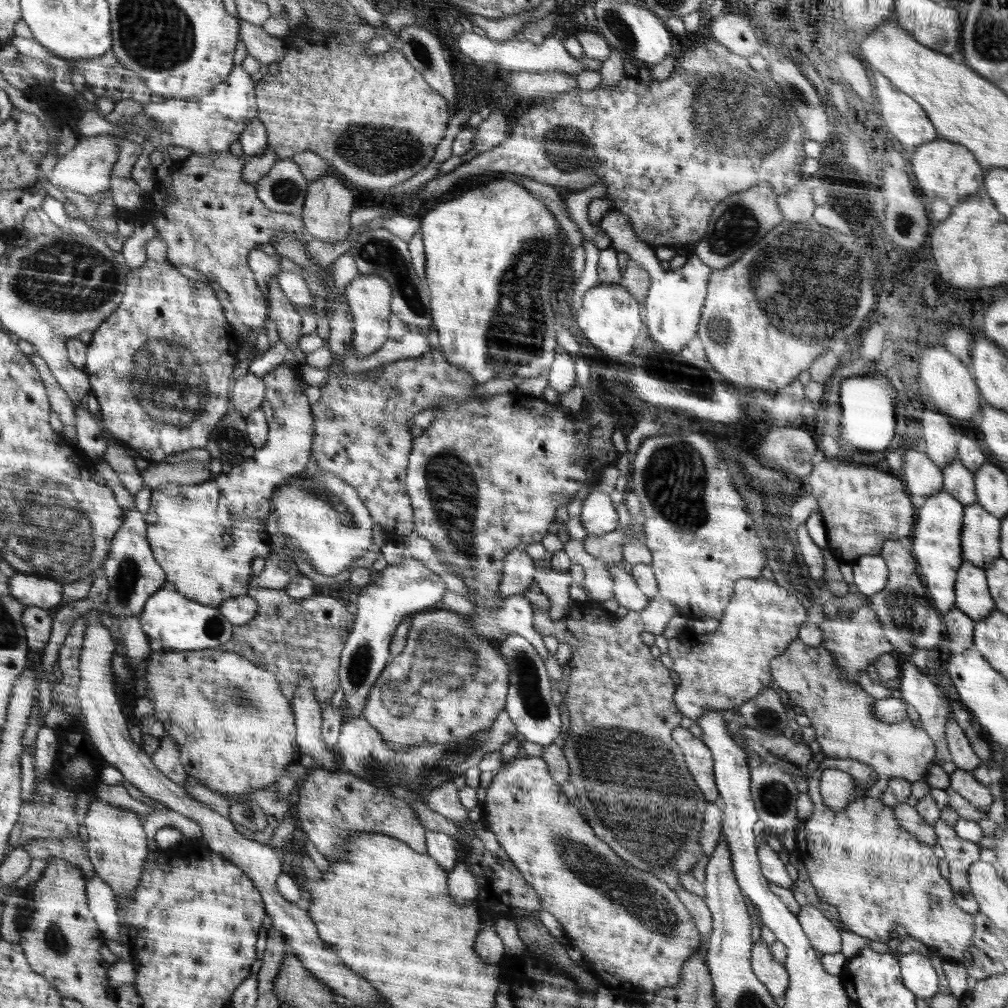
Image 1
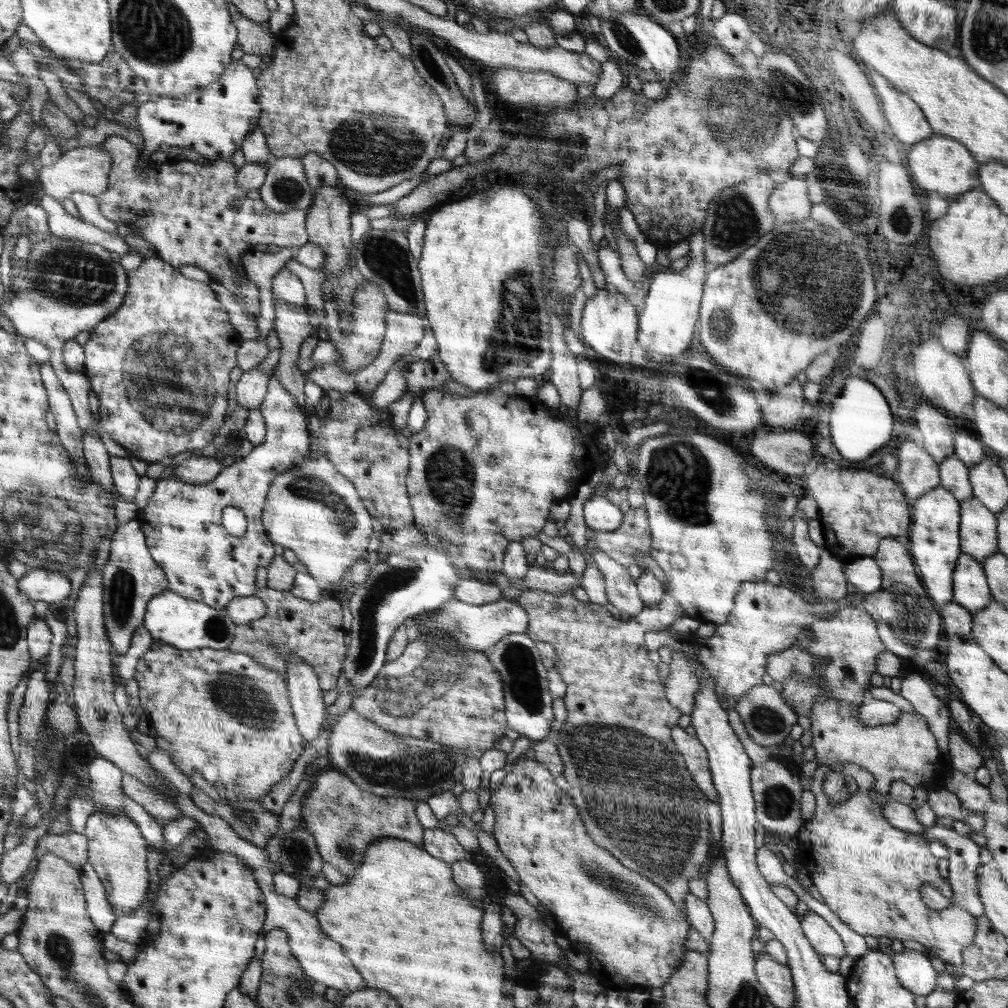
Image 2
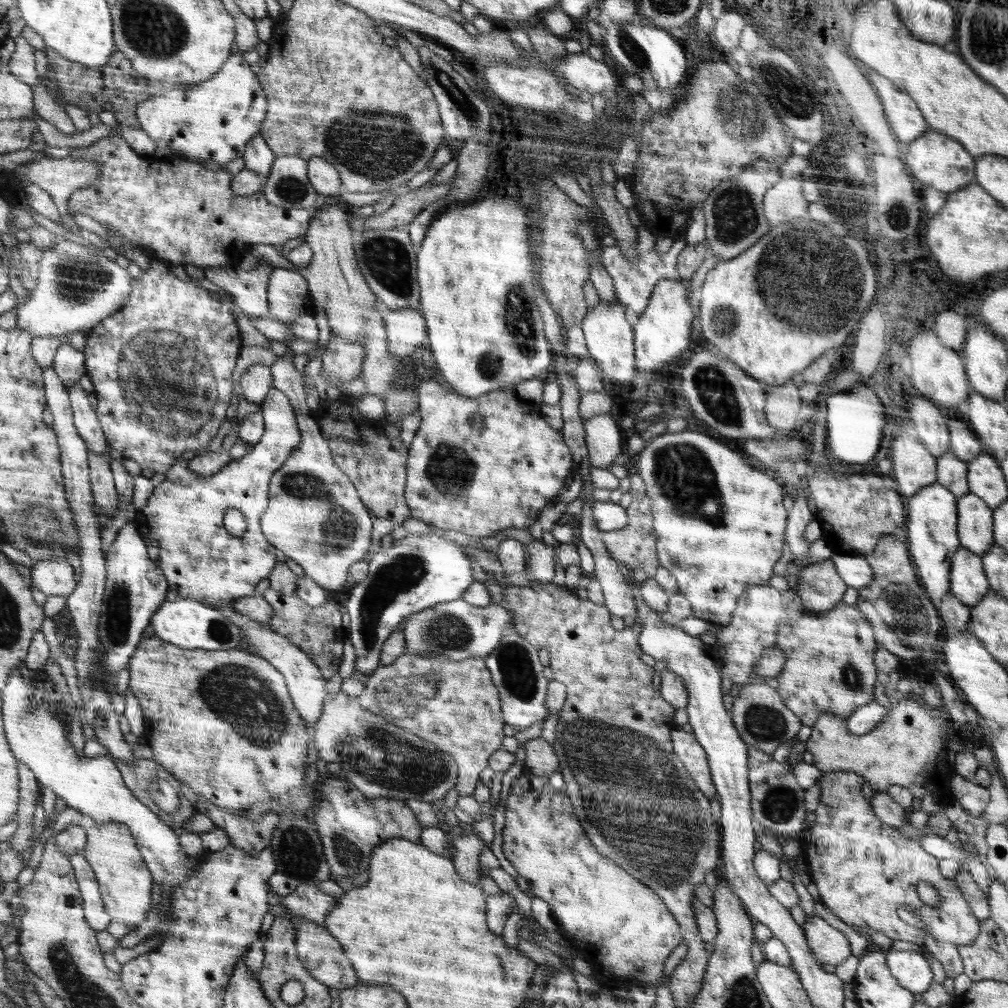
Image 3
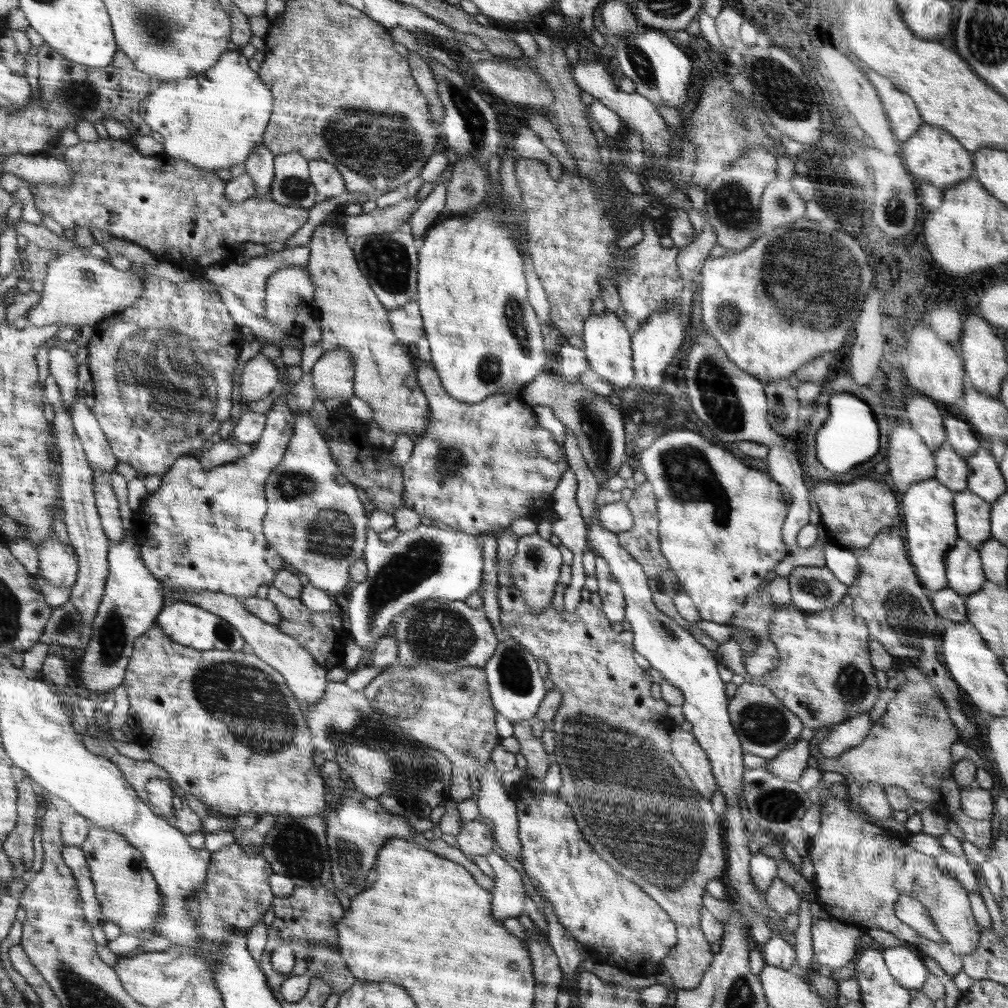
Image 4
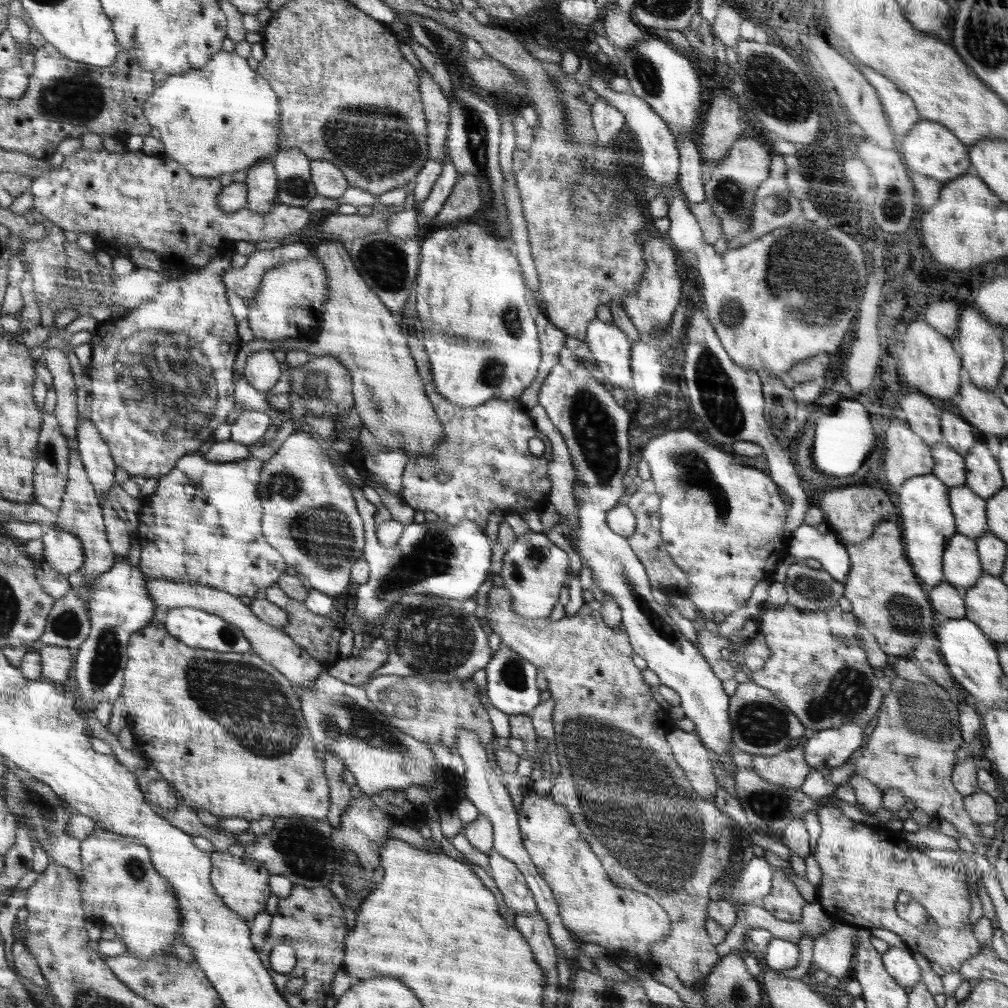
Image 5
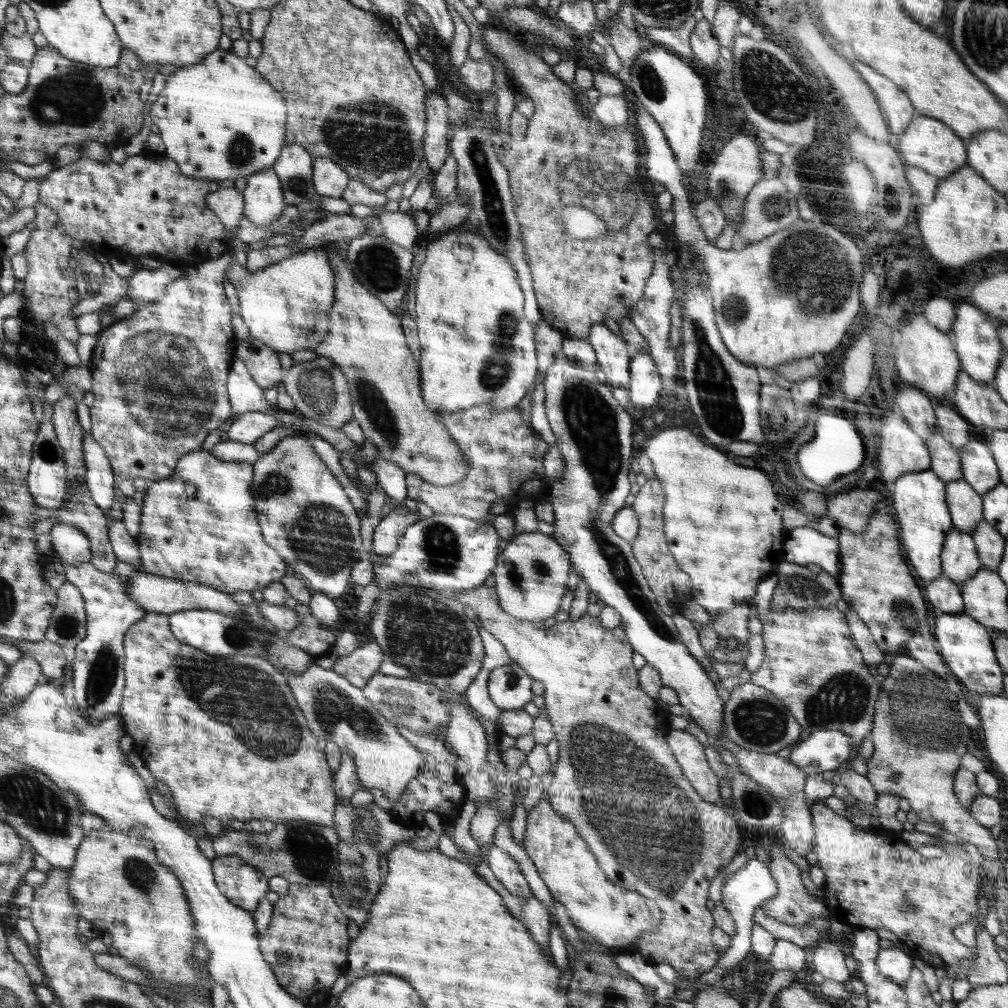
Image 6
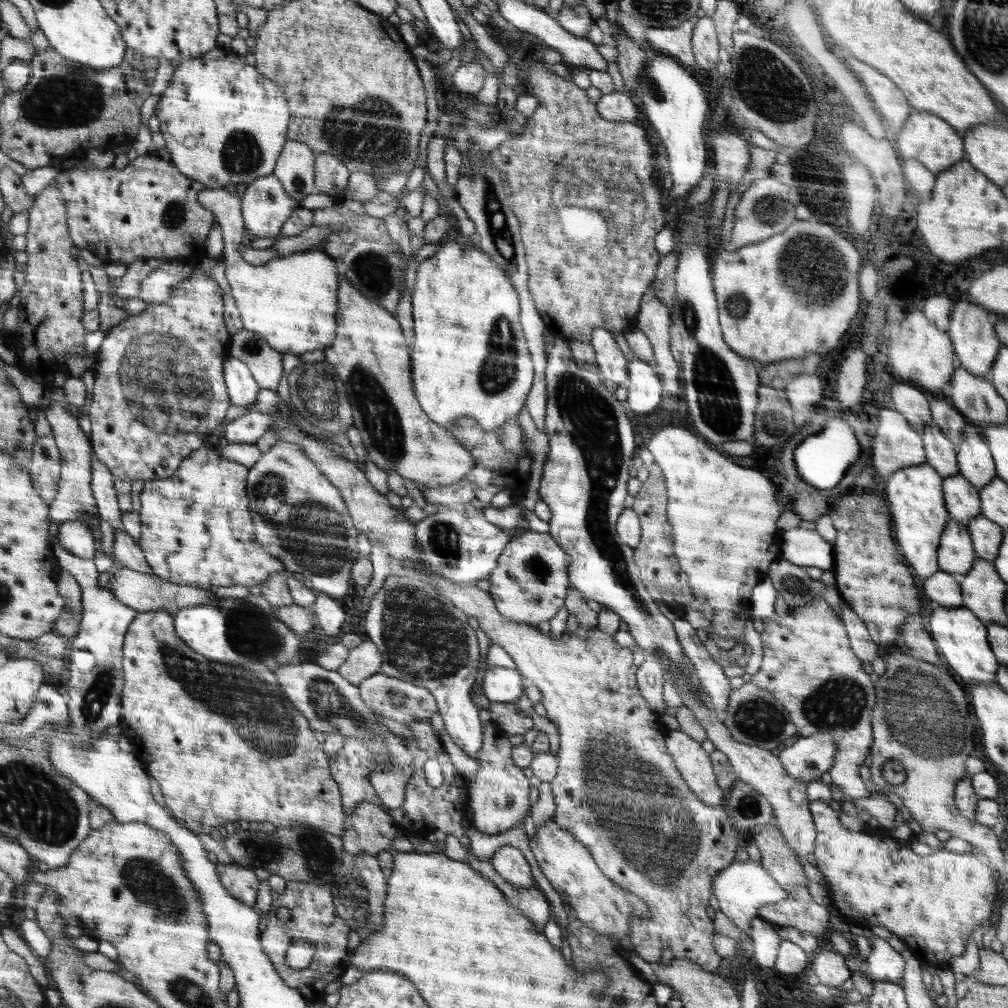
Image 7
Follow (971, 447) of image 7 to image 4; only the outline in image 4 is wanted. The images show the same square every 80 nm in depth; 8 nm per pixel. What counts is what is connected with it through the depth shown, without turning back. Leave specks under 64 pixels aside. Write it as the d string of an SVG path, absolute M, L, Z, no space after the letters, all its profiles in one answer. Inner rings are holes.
M979 447L978 451L967 460L970 471L967 479L967 490L988 501L991 505L1006 494L1006 484L999 464L990 451Z

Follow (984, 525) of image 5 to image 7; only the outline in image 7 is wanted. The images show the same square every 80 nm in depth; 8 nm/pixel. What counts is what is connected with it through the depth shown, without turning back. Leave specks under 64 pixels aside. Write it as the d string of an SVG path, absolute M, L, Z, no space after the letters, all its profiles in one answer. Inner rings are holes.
M960 474L942 478L942 492L946 510L956 522L968 525L975 516L981 514L978 489Z

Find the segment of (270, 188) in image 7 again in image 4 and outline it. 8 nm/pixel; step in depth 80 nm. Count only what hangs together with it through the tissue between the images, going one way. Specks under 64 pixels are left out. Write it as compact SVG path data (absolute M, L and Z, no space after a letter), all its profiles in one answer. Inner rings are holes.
M260 143L256 151L252 151L243 162L246 172L254 179L257 188L254 189L254 198L269 196L270 185L274 178L275 156L272 151Z

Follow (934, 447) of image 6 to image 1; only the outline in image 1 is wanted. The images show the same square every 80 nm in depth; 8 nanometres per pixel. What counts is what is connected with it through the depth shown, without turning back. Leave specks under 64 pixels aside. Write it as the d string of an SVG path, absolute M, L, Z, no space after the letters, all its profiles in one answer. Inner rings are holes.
M958 459L942 469L942 482L942 490L964 506L977 502L974 475Z

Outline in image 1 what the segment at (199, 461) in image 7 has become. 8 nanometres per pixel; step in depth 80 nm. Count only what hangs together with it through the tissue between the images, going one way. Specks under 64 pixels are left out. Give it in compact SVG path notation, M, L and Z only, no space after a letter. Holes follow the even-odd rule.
M282 363L267 374L262 376L262 380L265 381L265 403L261 405L260 410L264 412L266 422L268 424L268 435L266 445L262 448L255 449L254 455L242 464L232 467L232 470L225 473L220 473L215 478L210 481L206 481L205 483L200 484L169 484L168 486L159 486L152 491L150 508L148 509L148 513L145 514L146 518L146 532L147 532L147 540L152 549L153 555L156 557L158 564L164 569L165 575L167 576L167 581L172 583L174 589L177 589L179 593L182 593L185 597L189 597L190 599L194 599L195 601L201 601L202 604L207 604L213 606L214 608L218 608L225 600L233 599L234 597L240 596L240 594L244 594L244 590L248 588L248 584L246 584L246 580L252 576L252 568L250 568L250 564L252 564L252 560L256 558L256 556L260 556L262 558L268 557L268 554L272 552L272 548L270 548L271 542L268 542L268 536L266 536L266 522L268 520L268 516L271 513L269 511L269 502L273 497L274 491L277 491L283 484L286 484L288 481L292 481L292 479L296 479L296 477L300 477L301 475L306 473L306 468L309 465L309 460L312 458L312 448L313 448L313 437L314 437L314 428L312 424L312 412L311 405L309 401L306 400L304 389L301 388L300 381L301 374L299 374L298 370L294 367L288 366L286 363ZM229 514L233 514L235 516L235 521L233 523L229 522ZM224 532L229 532L232 534L232 544L226 546L222 543L222 534Z

